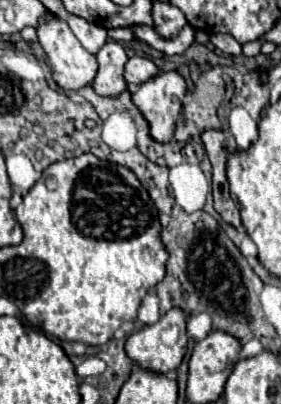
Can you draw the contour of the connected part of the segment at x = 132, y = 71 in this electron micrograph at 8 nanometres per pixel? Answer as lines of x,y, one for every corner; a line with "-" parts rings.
130,57
126,67
124,67
124,79
130,83
130,85
140,85
144,81
148,81
152,75
158,73
158,67
146,59
146,57

